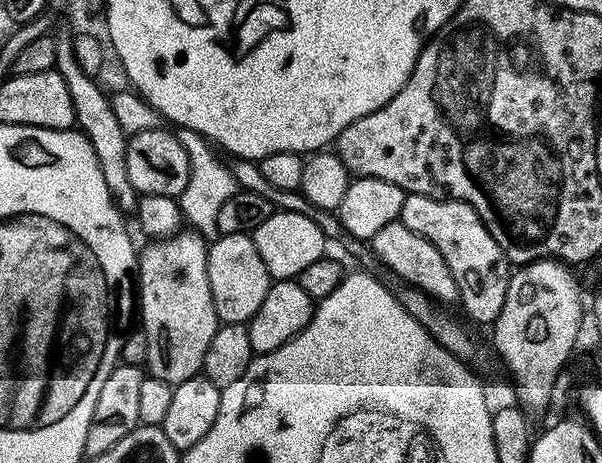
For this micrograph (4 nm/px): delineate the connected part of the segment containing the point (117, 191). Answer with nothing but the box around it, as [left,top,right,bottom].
[54,36,139,211]

